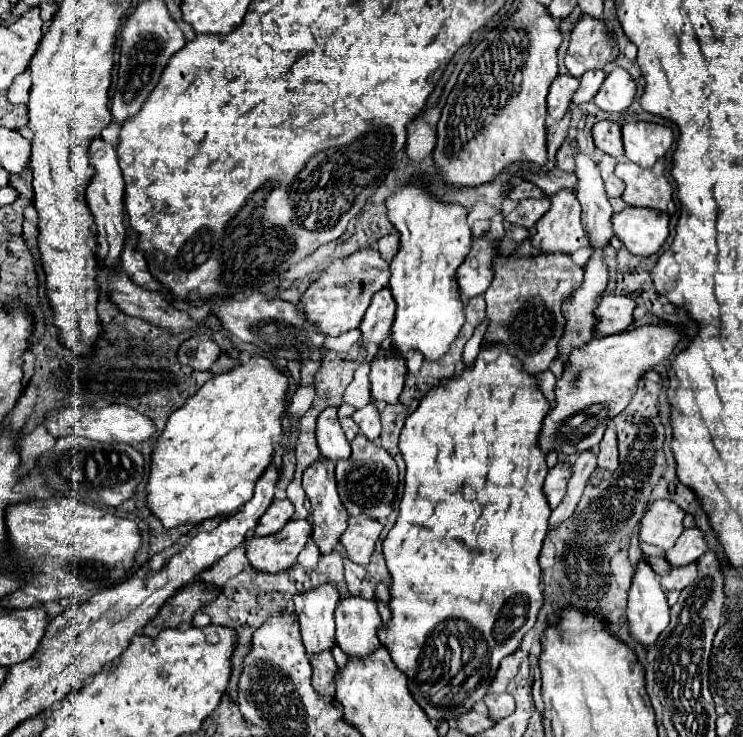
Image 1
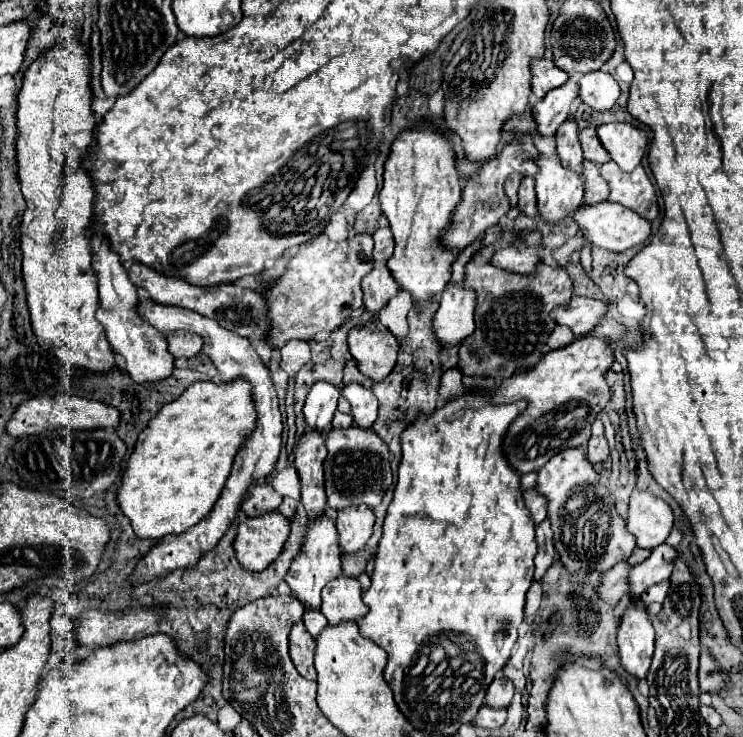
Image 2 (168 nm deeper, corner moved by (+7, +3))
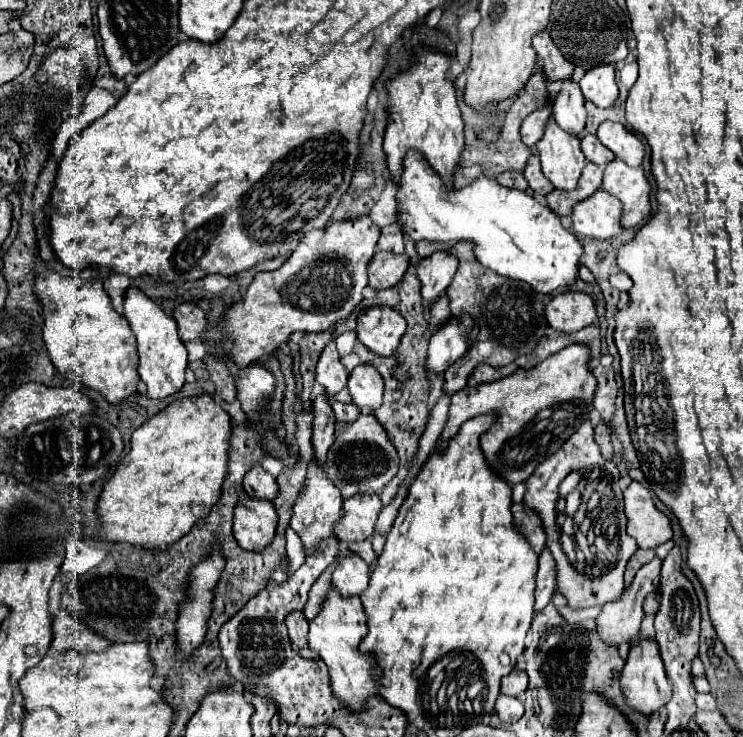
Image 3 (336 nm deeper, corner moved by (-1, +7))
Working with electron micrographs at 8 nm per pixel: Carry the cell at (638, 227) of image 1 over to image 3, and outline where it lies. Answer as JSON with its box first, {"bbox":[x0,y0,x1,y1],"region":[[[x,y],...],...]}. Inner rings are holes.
{"bbox":[571,190,625,240],"region":[[[599,190],[591,198],[575,204],[571,218],[577,234],[595,240],[611,240],[625,232],[623,204],[605,190]]]}

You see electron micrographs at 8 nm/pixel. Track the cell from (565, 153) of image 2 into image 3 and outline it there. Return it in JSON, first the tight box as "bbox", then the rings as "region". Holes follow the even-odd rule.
{"bbox":[553,80,587,136],"region":[[[573,80],[563,82],[561,92],[553,104],[553,120],[571,136],[581,136],[587,122],[585,98],[579,90],[579,84]]]}

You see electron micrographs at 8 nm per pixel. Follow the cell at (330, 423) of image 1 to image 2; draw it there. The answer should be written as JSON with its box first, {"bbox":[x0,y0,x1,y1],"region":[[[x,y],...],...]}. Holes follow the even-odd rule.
{"bbox":[303,382,341,434],"region":[[[315,382],[315,386],[311,386],[311,390],[309,390],[309,394],[305,398],[305,406],[303,406],[307,426],[317,428],[323,434],[327,434],[331,430],[331,420],[337,410],[339,396],[341,396],[339,388],[331,386],[329,382]]]}

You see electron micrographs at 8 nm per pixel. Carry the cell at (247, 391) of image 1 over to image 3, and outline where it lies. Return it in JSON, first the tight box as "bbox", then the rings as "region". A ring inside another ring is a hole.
{"bbox":[97,394,231,550],"region":[[[201,394],[195,398],[175,400],[163,408],[155,418],[147,420],[141,428],[133,432],[131,450],[117,466],[115,474],[105,482],[99,496],[97,512],[103,522],[103,532],[99,538],[113,542],[127,542],[139,548],[163,550],[187,534],[195,522],[203,520],[221,496],[221,486],[227,476],[229,460],[229,438],[231,420],[229,414],[211,394]],[[197,506],[203,506],[203,516],[197,514]]]}

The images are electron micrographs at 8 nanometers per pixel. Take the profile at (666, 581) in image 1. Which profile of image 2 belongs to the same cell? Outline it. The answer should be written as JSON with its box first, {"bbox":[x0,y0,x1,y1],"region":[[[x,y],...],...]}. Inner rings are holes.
{"bbox":[641,582,669,606],"region":[[[659,582],[659,584],[651,586],[649,590],[645,590],[641,594],[641,600],[643,600],[645,606],[653,604],[653,602],[663,602],[665,596],[667,596],[667,590],[669,590],[669,582]]]}

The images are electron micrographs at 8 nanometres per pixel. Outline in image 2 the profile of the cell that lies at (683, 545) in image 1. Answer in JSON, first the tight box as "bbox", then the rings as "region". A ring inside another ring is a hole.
{"bbox":[627,544,677,600],"region":[[[663,544],[663,546],[653,548],[653,552],[647,560],[633,566],[629,572],[629,578],[627,578],[629,598],[637,600],[649,586],[667,580],[671,576],[671,570],[673,570],[675,556],[677,556],[677,550]]]}

